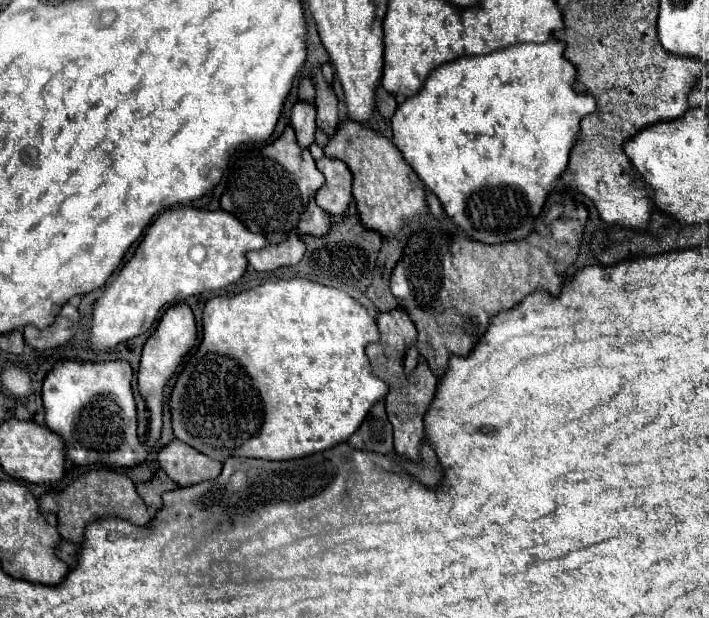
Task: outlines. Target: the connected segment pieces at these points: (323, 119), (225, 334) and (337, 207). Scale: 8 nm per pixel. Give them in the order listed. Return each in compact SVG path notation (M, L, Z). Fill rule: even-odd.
M314 68L312 80L314 80L314 86L316 86L316 100L314 100L316 110L318 110L318 122L316 124L328 136L332 136L336 132L338 122L340 122L340 116L338 116L338 98L334 94L332 86L324 80L320 68Z
M304 278L276 280L276 282L260 284L252 290L244 290L236 296L212 296L206 300L204 314L202 314L202 342L198 350L190 356L182 372L178 374L178 380L170 394L170 414L172 414L174 436L218 462L224 462L230 456L264 458L264 460L294 460L294 458L304 458L304 456L328 450L336 444L342 444L358 430L368 410L378 400L384 400L388 392L386 382L372 374L370 362L364 354L364 348L372 342L378 342L378 326L376 326L374 316L370 316L368 310L360 306L354 298L350 298L346 292L332 288L332 286L322 286L312 280L304 280Z
M328 156L316 162L318 170L326 176L324 186L316 192L316 204L332 216L342 216L352 200L352 174L348 166L340 160Z

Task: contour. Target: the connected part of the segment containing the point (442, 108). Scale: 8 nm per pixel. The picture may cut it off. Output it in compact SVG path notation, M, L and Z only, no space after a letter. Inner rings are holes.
M550 38L544 44L514 44L502 50L494 50L484 56L460 56L444 66L438 66L424 82L424 86L418 90L418 94L404 100L404 104L398 106L398 110L392 116L392 142L396 148L404 154L404 160L414 168L414 172L420 176L420 180L426 184L428 190L432 190L450 220L466 232L472 240L484 242L484 244L502 244L526 238L534 230L534 222L552 190L552 184L560 174L566 170L570 150L578 142L580 136L580 120L596 110L596 102L588 94L580 94L574 90L574 66L564 58L564 44L556 38Z

